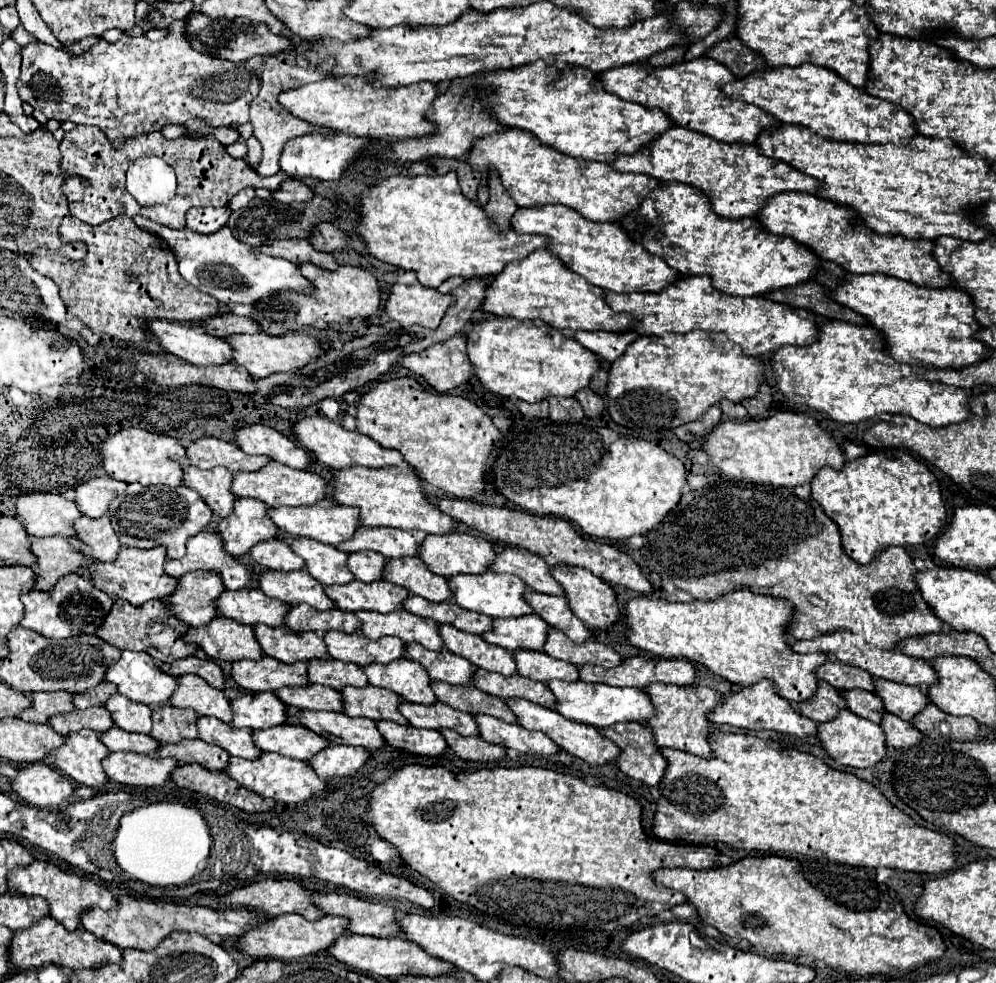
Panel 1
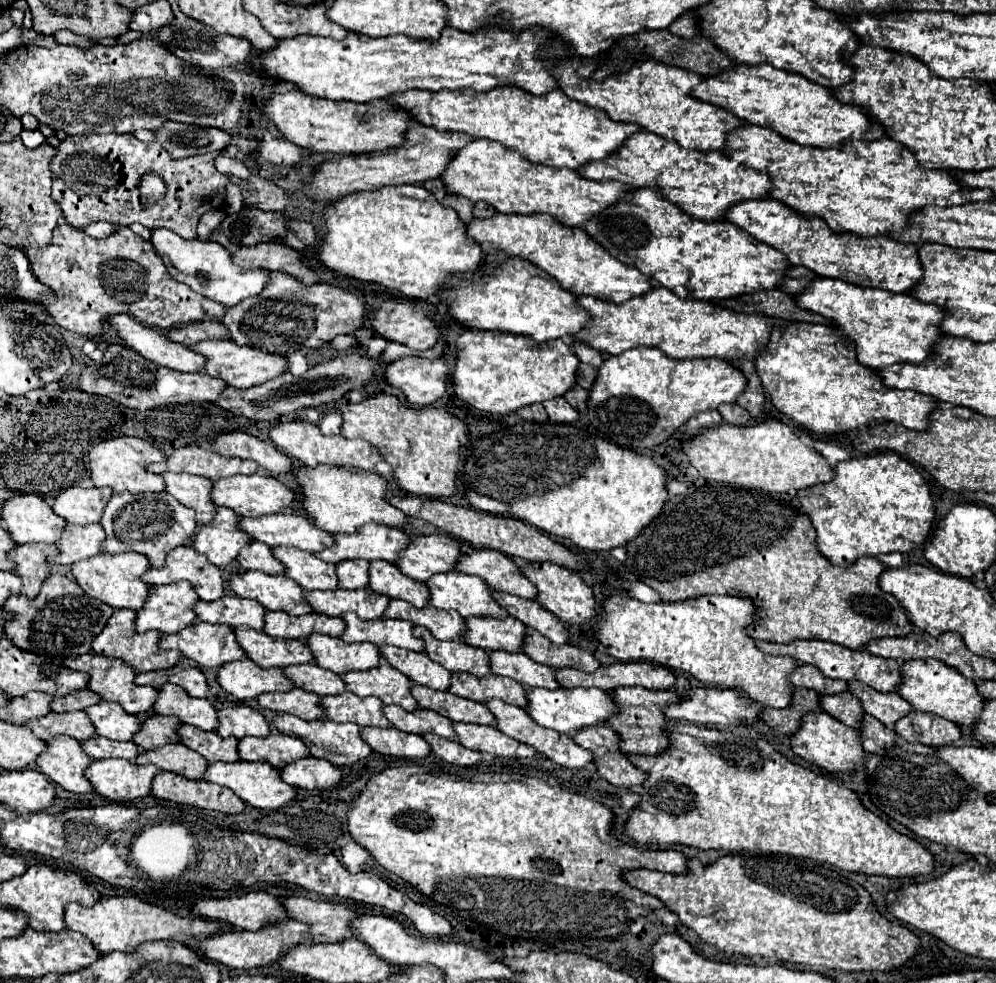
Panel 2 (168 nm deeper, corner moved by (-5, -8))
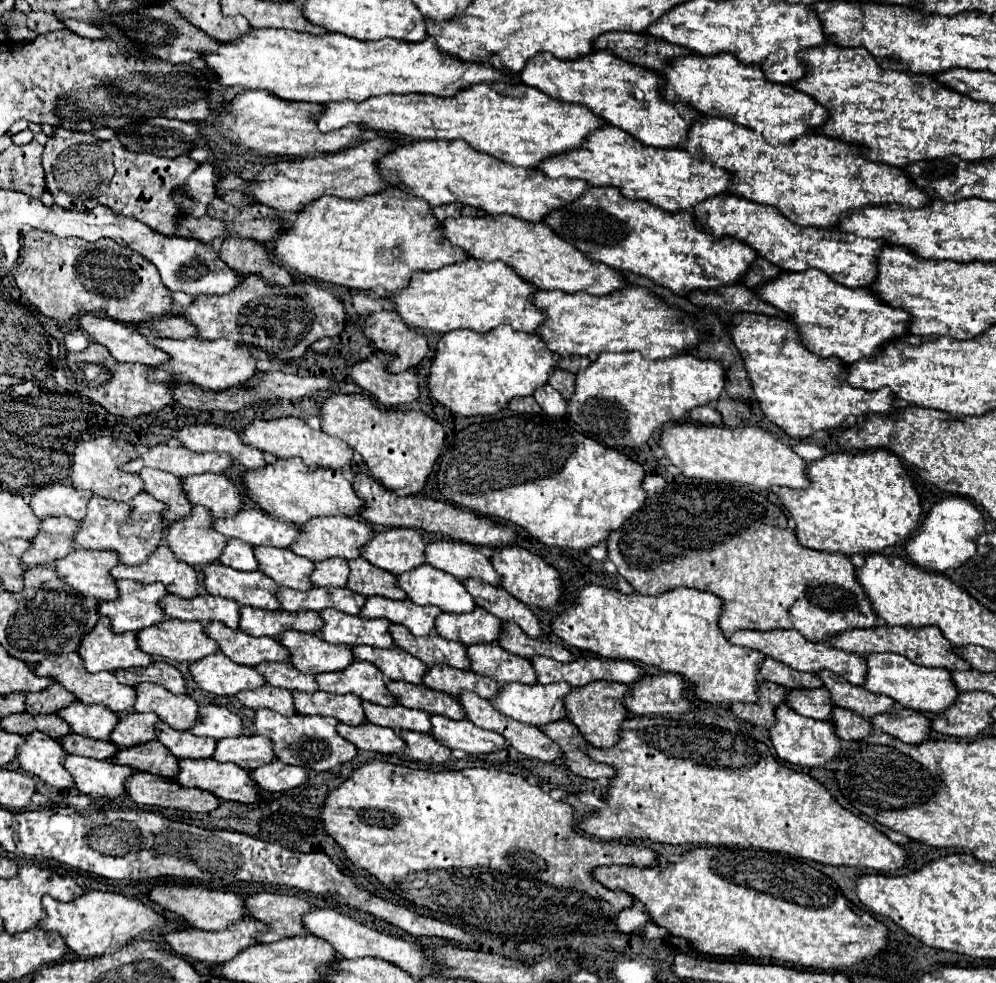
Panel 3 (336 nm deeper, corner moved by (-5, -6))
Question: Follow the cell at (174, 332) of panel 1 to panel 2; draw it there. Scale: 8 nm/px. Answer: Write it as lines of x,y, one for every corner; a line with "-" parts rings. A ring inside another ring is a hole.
114,314
108,318
108,324
116,330
122,346
138,352
142,358
180,372
198,372
204,366
204,358
190,348
170,342
166,334
148,328
128,314

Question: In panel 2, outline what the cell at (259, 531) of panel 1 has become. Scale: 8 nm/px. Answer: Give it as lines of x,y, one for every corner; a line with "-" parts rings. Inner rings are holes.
218,508
214,522
202,526
194,538
192,548
208,558
214,566
222,568
236,560
242,546
250,542
250,536
238,528
238,514
226,508

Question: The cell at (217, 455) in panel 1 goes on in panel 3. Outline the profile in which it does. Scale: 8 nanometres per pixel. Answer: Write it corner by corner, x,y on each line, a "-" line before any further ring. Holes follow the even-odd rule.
154,446
148,452
144,452
140,458
144,460
144,466
152,466
182,478
206,472
222,474
234,464
234,460
226,454
198,454
184,446
178,448

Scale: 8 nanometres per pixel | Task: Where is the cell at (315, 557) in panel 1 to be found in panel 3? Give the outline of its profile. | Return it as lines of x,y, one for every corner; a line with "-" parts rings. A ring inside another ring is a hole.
258,546
254,550
260,562
260,572
274,578
280,586
292,588
292,590
308,590
312,588
312,572
314,562
294,554
292,550
282,548
270,548
270,546

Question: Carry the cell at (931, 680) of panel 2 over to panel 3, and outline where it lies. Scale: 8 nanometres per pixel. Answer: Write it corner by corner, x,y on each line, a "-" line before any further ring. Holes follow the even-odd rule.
868,654
866,660
868,660
868,676
864,688
868,688
874,694
886,694
904,708
928,714
942,714
952,704
956,704
960,696
960,690
956,688
952,674
946,668
918,666
900,654

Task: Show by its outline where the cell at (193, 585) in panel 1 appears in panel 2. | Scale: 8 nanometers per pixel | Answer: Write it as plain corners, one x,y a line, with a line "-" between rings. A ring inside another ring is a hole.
186,580
152,586
142,610
136,612
134,630
158,630
162,634
174,634
194,622
196,614
192,608
196,602
198,596

